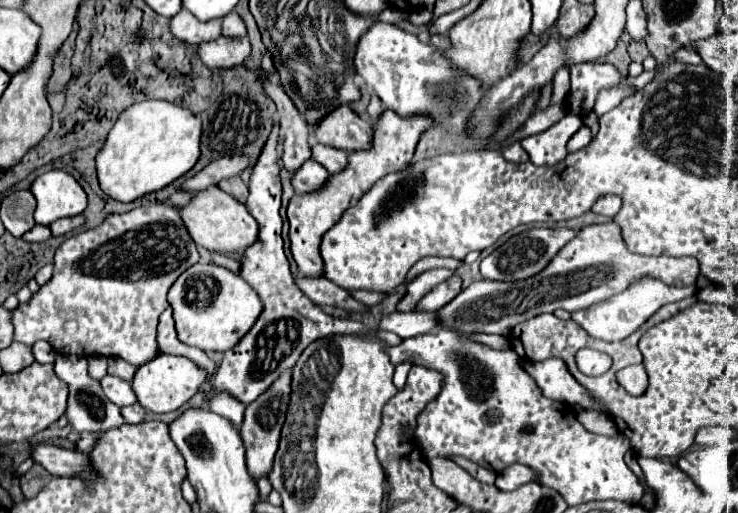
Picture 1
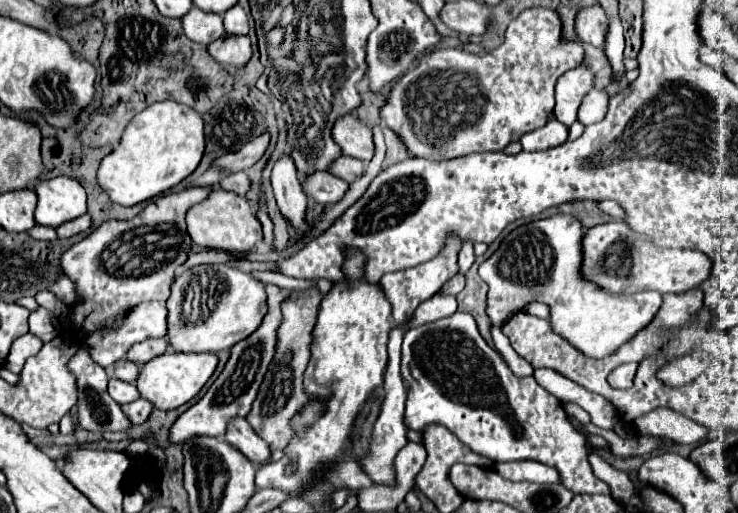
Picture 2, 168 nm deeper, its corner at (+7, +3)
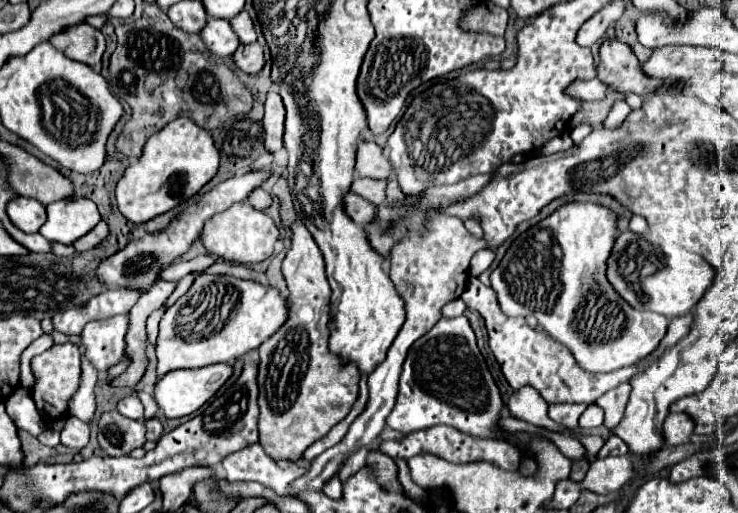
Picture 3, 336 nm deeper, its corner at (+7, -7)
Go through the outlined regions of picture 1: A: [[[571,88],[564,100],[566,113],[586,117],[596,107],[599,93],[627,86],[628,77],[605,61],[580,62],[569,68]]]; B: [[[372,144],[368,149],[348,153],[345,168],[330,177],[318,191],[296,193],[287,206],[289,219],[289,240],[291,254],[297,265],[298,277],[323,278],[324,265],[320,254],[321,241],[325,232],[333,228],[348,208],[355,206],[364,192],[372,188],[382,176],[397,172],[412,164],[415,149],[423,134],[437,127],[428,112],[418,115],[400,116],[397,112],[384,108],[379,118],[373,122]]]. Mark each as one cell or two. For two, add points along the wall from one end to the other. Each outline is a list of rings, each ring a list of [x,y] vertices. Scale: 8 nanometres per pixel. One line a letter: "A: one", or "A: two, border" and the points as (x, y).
A: one
B: one

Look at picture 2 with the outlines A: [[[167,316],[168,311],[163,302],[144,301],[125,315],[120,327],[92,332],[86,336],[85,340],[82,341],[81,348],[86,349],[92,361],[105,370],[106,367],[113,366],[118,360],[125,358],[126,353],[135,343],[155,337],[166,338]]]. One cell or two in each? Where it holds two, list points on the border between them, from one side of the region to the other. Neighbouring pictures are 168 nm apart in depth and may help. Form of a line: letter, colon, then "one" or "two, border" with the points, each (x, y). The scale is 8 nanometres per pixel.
A: one

